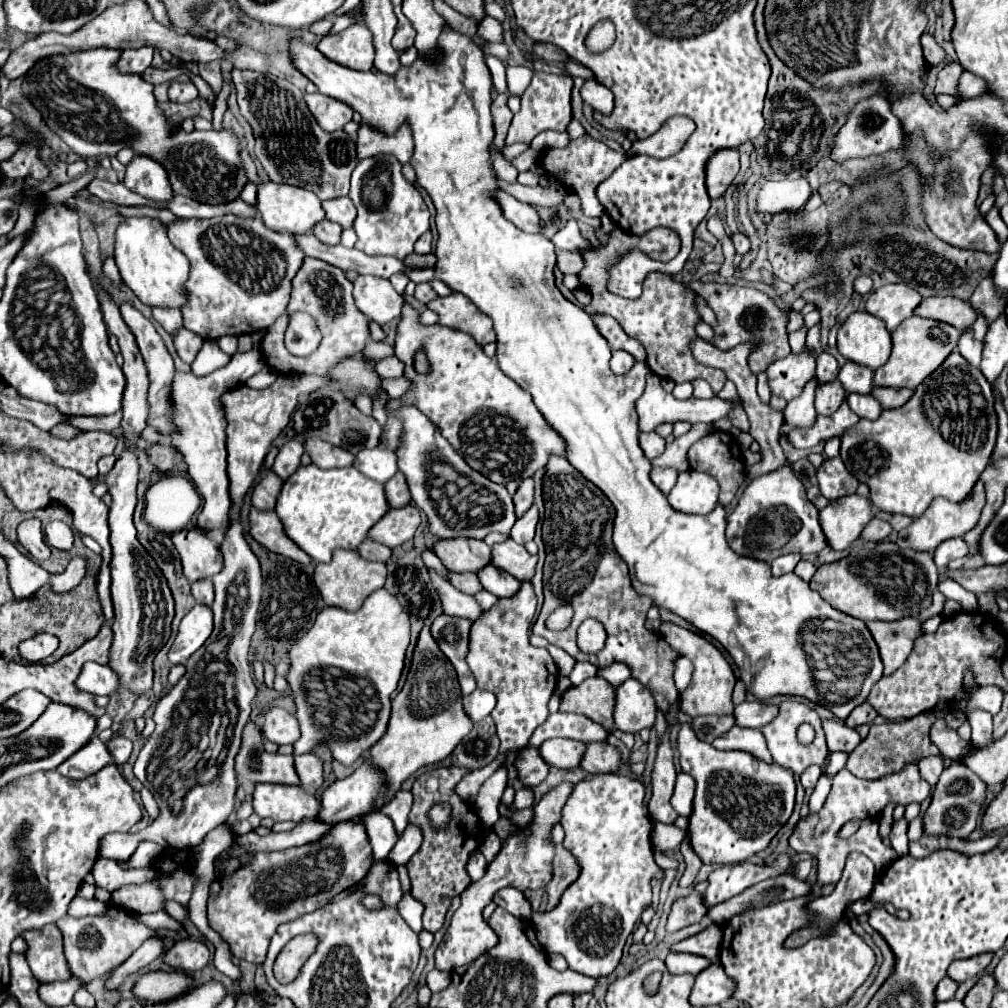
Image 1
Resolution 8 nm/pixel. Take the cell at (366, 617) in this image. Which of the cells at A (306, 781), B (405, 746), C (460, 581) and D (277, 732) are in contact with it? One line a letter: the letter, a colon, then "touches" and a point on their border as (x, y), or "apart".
A: touches (303, 753)
B: touches (385, 729)
C: apart
D: touches (298, 727)

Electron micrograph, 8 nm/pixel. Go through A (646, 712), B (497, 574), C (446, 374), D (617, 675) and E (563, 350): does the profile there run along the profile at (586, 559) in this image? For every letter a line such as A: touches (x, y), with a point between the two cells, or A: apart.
A: touches (648, 689)
B: apart
C: touches (553, 454)
D: touches (619, 661)
E: touches (612, 528)

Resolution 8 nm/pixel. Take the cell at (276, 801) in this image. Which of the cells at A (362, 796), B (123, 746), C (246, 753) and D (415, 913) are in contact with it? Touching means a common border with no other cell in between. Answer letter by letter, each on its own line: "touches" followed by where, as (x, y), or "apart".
A: touches (318, 810)
B: apart
C: touches (276, 783)
D: apart

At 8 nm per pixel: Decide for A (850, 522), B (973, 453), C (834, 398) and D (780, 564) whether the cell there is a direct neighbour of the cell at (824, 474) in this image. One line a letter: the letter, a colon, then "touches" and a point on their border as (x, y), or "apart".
A: touches (842, 496)
B: touches (848, 470)
C: apart
D: apart

